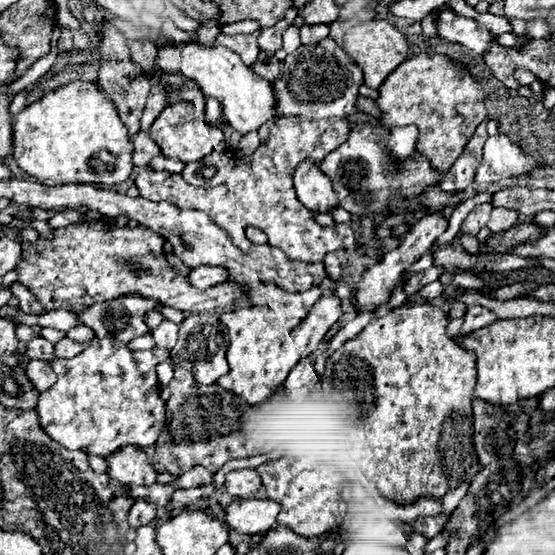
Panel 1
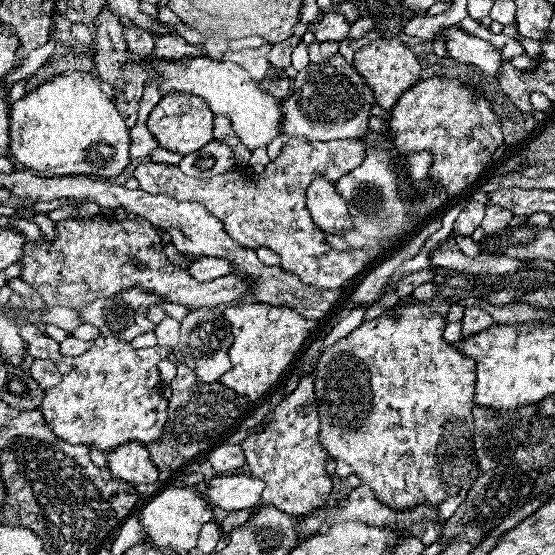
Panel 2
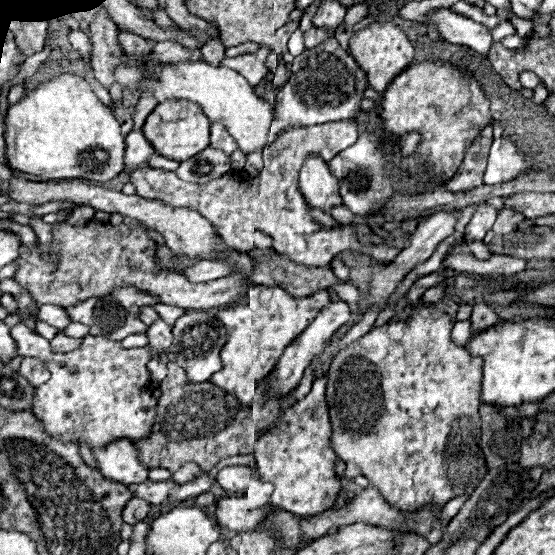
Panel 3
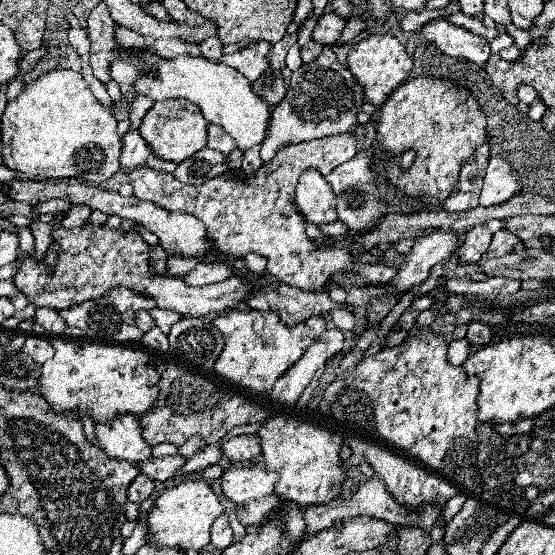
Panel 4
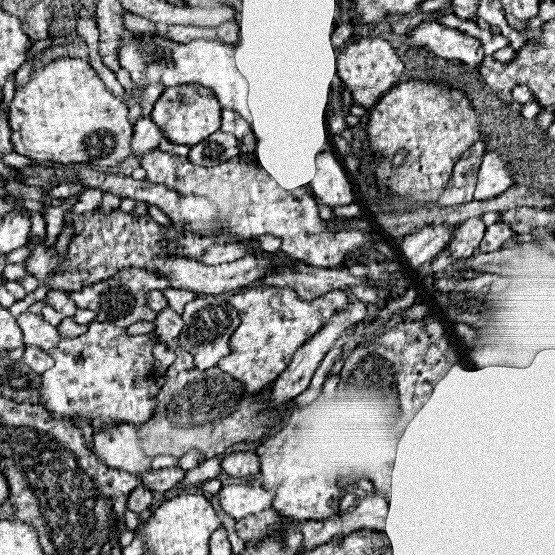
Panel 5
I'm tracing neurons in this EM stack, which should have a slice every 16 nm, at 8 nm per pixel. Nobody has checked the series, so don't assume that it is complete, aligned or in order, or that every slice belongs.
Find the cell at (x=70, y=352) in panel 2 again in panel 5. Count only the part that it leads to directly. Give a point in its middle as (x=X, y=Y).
(x=69, y=328)

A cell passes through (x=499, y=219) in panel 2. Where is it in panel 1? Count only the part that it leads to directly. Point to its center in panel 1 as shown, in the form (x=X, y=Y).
(x=501, y=218)

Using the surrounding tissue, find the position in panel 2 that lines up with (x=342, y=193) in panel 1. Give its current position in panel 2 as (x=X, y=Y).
(x=359, y=219)

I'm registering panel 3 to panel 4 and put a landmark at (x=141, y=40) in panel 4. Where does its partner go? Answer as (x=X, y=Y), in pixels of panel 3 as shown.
(x=143, y=43)

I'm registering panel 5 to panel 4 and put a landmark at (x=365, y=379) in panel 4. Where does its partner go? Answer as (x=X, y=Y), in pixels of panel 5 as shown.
(x=388, y=348)

